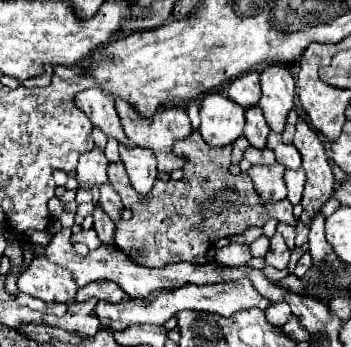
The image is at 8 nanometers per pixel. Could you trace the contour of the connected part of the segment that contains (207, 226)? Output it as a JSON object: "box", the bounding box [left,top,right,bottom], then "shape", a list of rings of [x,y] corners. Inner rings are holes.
{"box":[108,131,296,267],"shape":[[[194,131],[188,139],[176,143],[176,153],[184,155],[188,161],[184,165],[184,179],[182,181],[156,181],[154,189],[148,195],[140,195],[130,187],[128,175],[124,171],[122,163],[110,163],[108,167],[108,183],[118,191],[122,203],[126,209],[132,211],[132,217],[128,221],[122,221],[116,225],[116,245],[140,259],[140,255],[146,259],[146,267],[166,267],[170,263],[178,261],[188,261],[194,265],[204,265],[204,257],[208,249],[214,245],[216,239],[220,237],[232,237],[236,233],[244,233],[248,227],[264,227],[268,219],[278,219],[280,223],[296,225],[296,219],[292,217],[292,203],[290,201],[278,201],[270,205],[262,205],[258,193],[254,191],[252,179],[242,173],[242,175],[232,175],[228,171],[233,145],[227,145],[222,149],[210,149],[204,139],[200,137],[198,131]],[[140,199],[146,199],[146,205],[140,205]]]}

